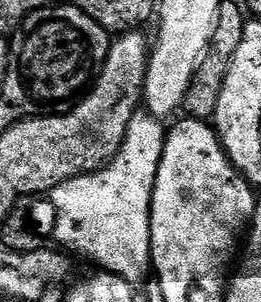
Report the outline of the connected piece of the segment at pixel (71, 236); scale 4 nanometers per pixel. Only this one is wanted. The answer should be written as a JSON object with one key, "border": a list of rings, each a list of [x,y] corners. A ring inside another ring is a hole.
{"border":[[[149,113],[135,114],[122,148],[105,167],[91,175],[78,175],[49,192],[58,210],[54,235],[71,252],[79,251],[99,263],[103,272],[118,275],[131,285],[152,271],[150,262],[150,206],[156,169],[164,153],[167,128]]]}

